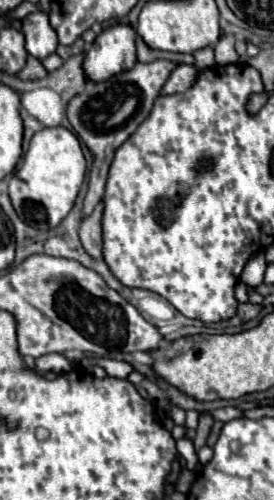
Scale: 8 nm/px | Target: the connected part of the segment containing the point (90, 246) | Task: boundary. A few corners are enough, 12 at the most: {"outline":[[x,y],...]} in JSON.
{"outline":[[100,202],[80,224],[80,240],[92,258],[102,258]]}

